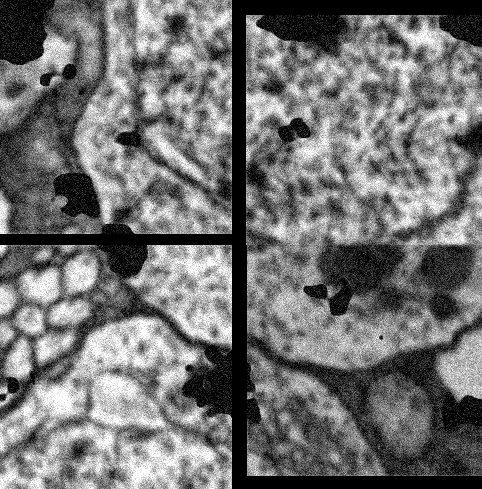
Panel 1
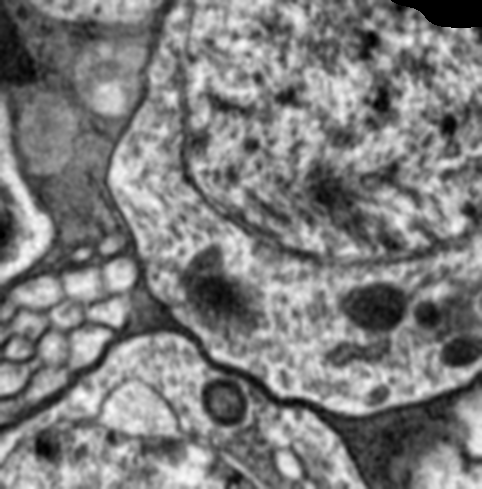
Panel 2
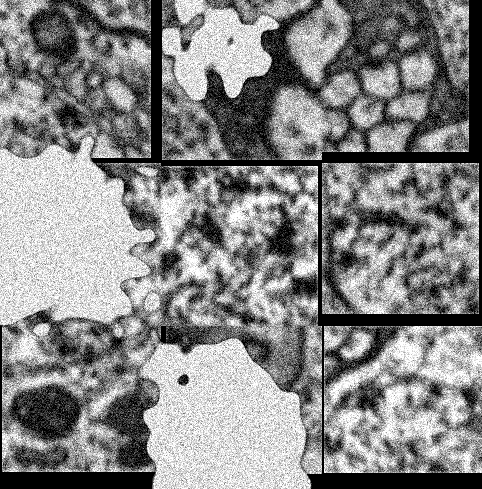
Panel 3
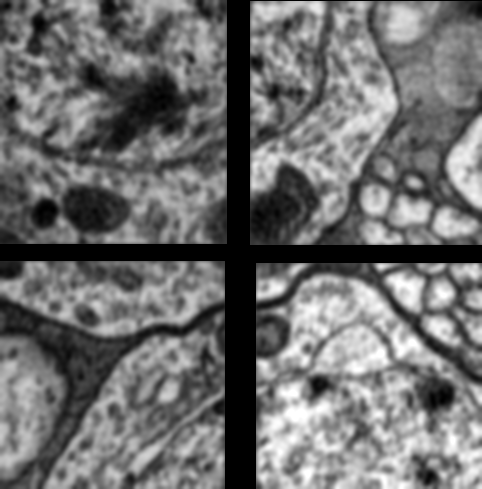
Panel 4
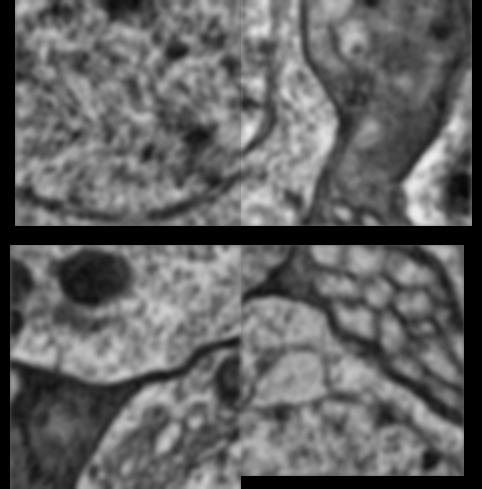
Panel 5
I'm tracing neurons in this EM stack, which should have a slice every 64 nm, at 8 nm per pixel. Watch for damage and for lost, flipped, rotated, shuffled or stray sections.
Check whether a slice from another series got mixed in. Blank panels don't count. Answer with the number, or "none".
none

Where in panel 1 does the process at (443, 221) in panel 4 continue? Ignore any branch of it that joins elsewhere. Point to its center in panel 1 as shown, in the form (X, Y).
(0, 303)

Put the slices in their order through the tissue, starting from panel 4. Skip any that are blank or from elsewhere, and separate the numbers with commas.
4, 2, 3, 5, 1

